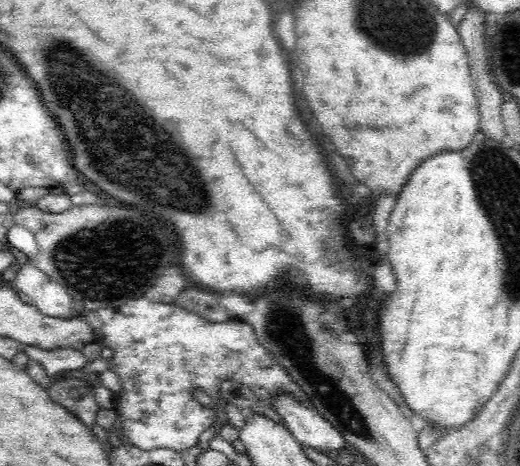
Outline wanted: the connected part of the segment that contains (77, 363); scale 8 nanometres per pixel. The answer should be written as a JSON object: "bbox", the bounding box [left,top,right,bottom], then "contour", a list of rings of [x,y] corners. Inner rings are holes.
{"bbox":[19,344,87,378],"contour":[[[21,344],[19,349],[30,360],[40,362],[53,378],[56,378],[62,372],[73,372],[74,370],[82,369],[87,363],[86,355],[82,353],[82,350],[74,349],[71,346],[48,350],[32,344]]]}

